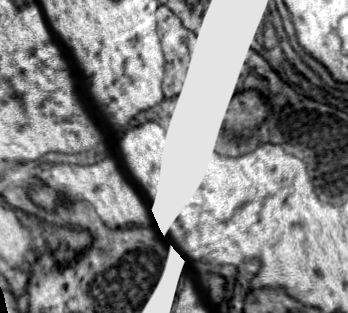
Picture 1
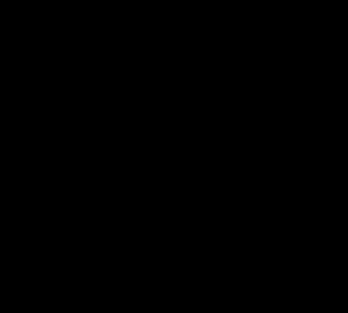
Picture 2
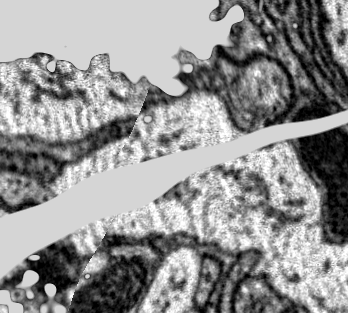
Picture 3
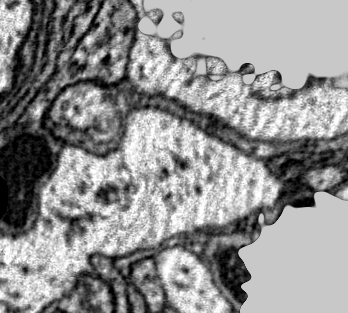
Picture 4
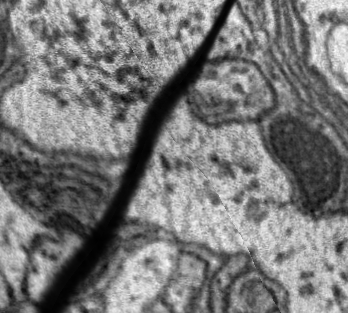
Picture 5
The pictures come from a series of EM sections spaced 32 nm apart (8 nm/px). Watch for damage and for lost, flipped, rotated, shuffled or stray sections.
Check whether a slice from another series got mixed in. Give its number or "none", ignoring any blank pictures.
none

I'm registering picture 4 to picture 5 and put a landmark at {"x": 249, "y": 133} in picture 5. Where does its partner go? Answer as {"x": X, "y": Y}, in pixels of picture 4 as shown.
{"x": 70, "y": 156}

